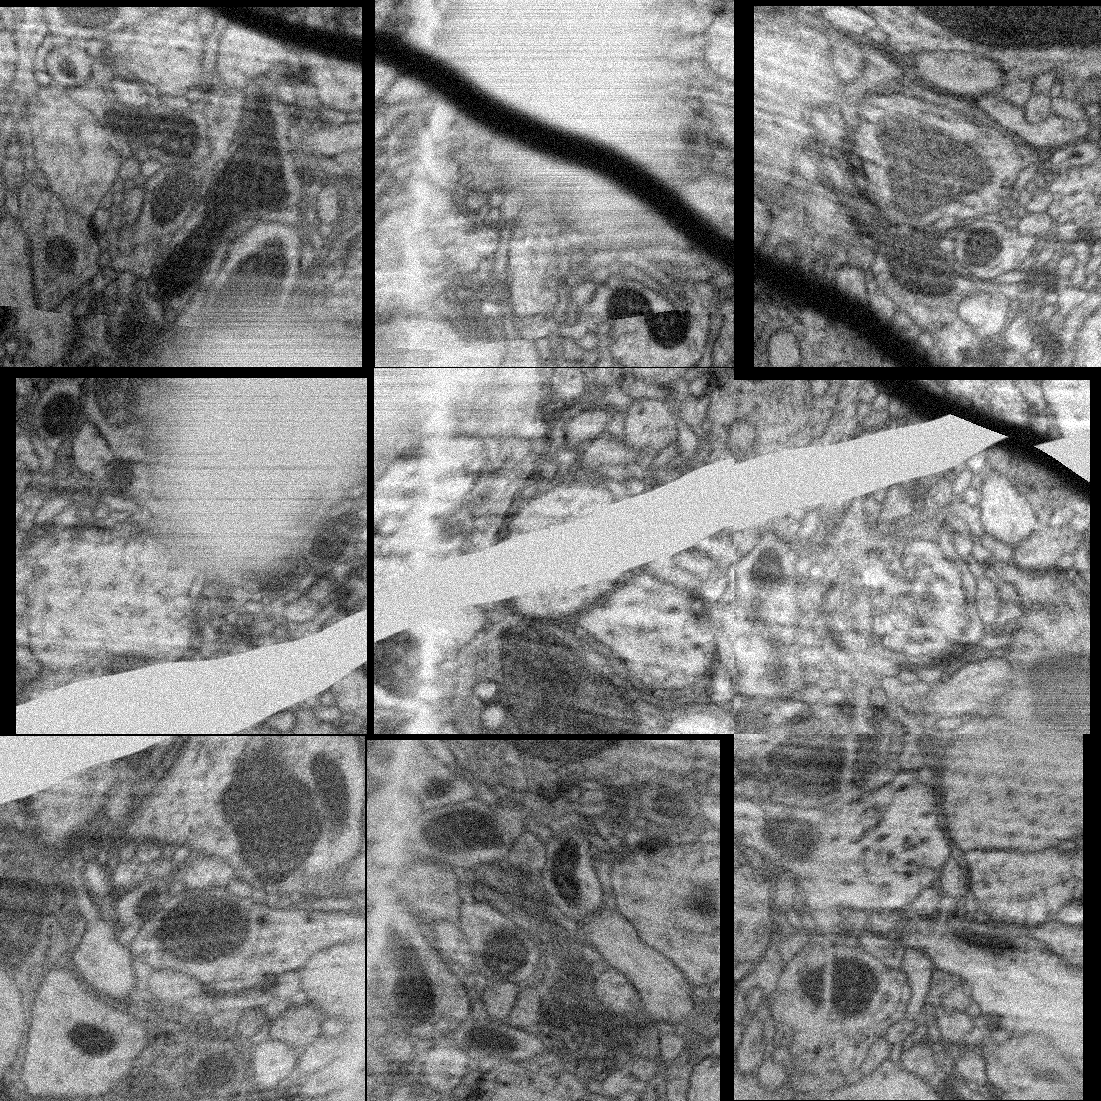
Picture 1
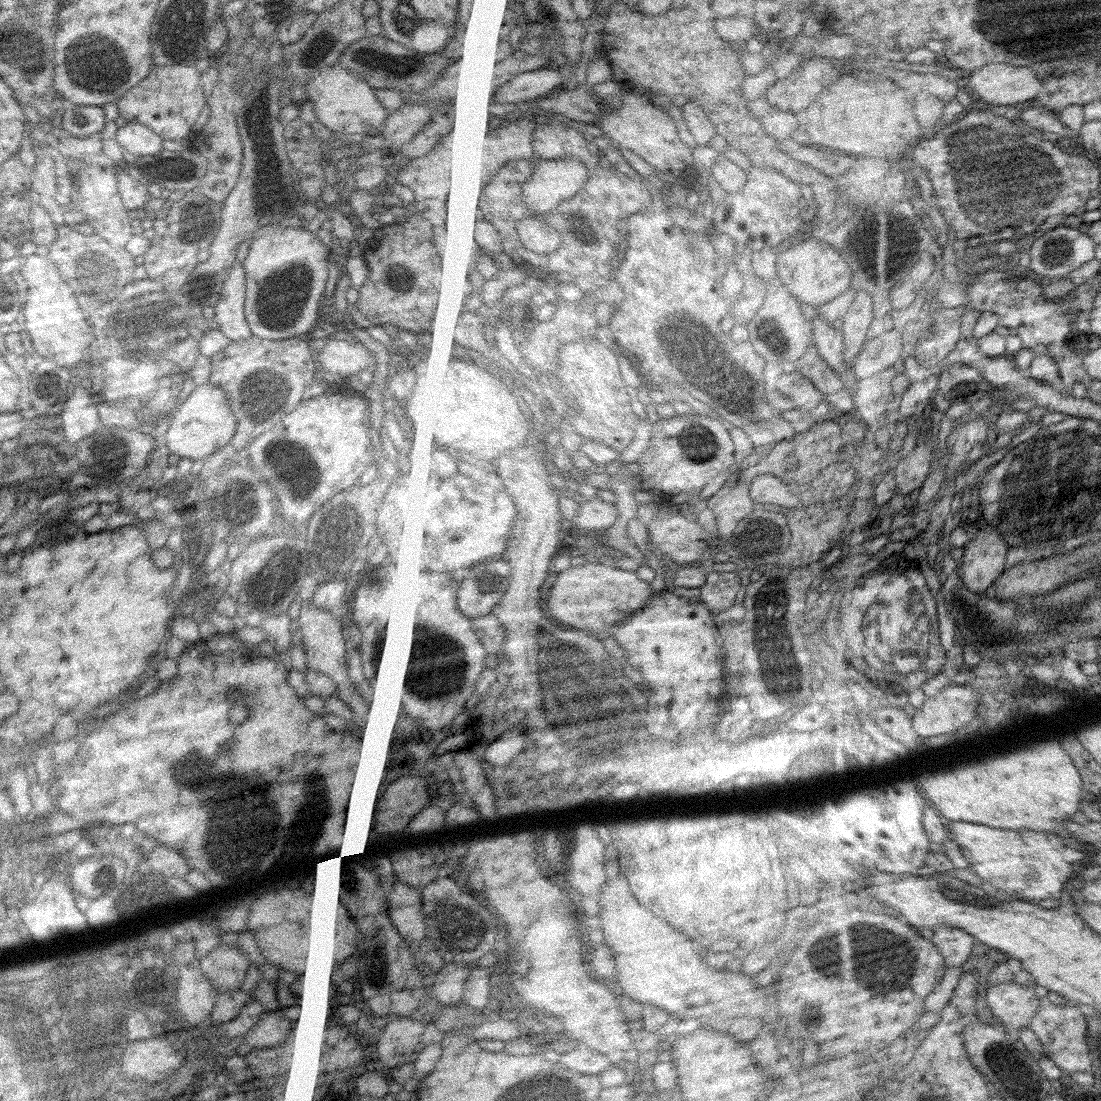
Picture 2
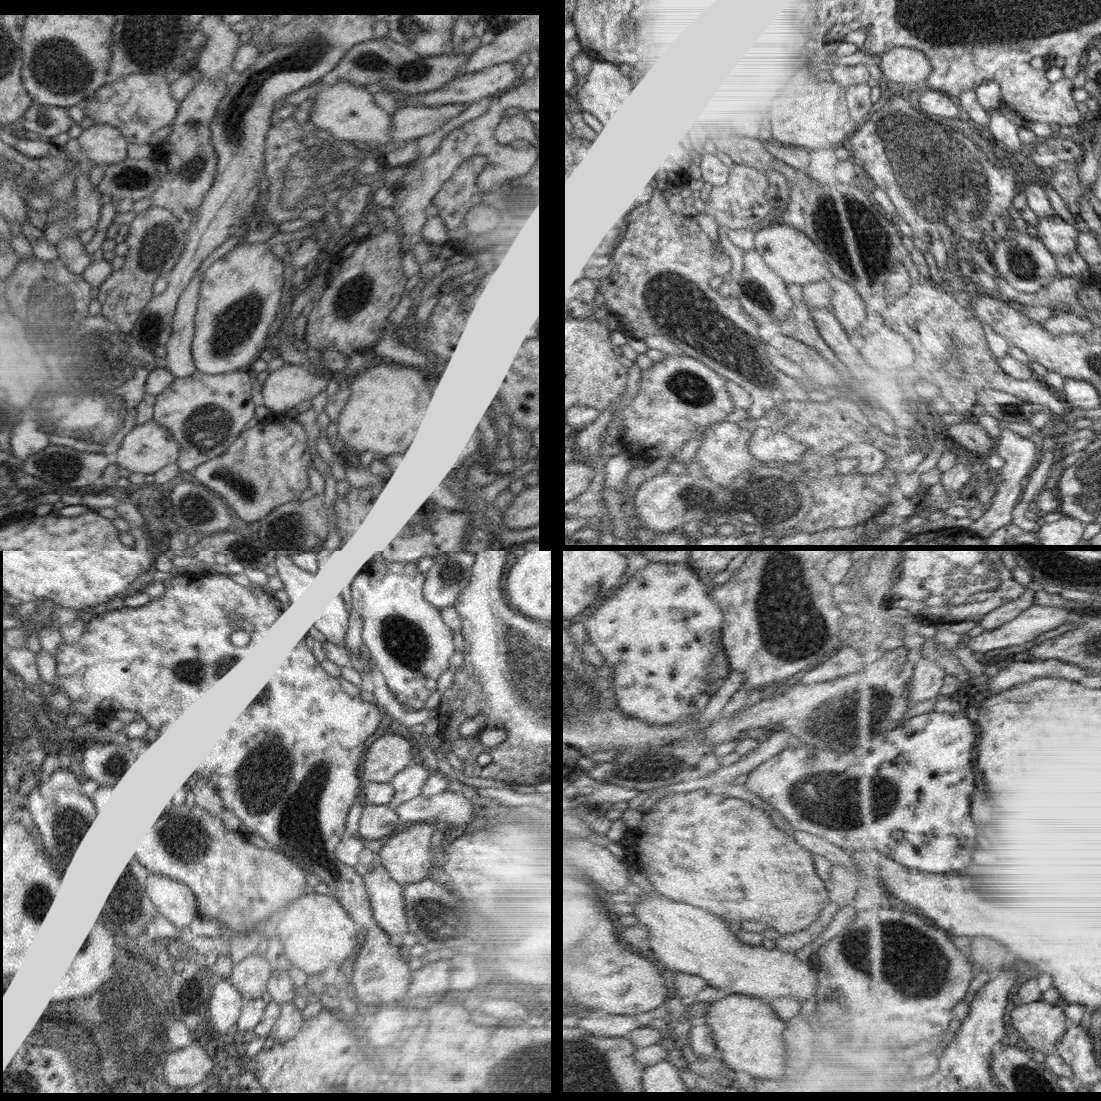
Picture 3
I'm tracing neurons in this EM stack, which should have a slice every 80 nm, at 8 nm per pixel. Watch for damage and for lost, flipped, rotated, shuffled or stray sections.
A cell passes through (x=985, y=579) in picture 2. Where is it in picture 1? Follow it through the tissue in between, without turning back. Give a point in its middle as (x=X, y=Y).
(x=1006, y=511)

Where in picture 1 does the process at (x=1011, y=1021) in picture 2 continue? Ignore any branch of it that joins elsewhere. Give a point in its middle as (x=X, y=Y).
(x=953, y=1026)

